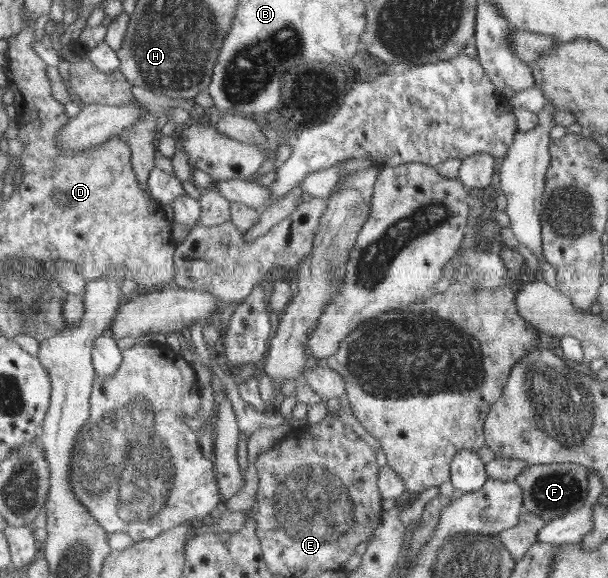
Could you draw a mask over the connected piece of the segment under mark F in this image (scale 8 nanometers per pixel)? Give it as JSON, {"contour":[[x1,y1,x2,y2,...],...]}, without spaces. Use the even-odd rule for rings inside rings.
{"contour":[[575,463,529,464,521,470,513,481,518,484,524,495,527,511,549,520,565,513,573,512,584,504,587,490,587,468]]}

